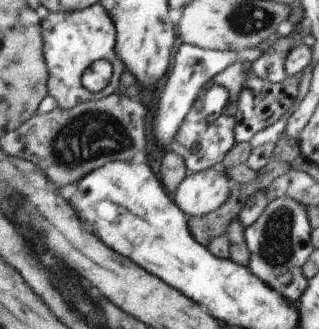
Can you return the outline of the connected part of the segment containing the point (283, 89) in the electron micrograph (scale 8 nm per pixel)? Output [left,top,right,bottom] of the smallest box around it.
[236,69,301,142]

